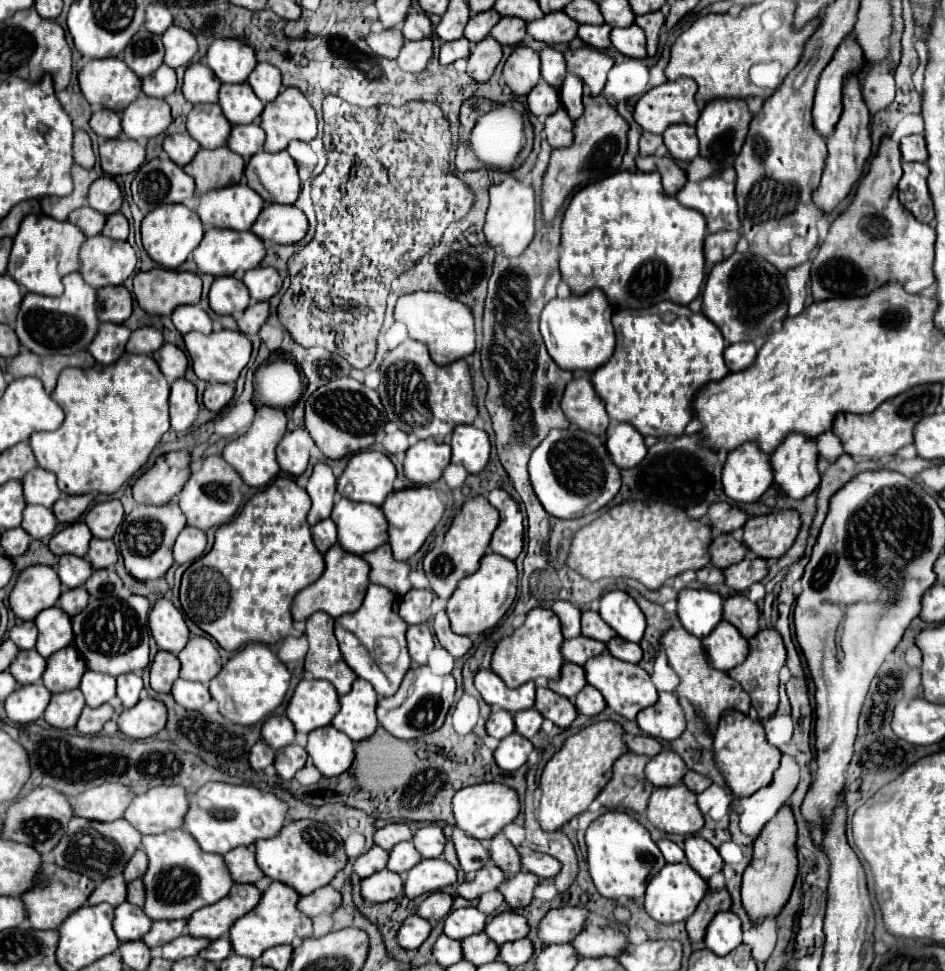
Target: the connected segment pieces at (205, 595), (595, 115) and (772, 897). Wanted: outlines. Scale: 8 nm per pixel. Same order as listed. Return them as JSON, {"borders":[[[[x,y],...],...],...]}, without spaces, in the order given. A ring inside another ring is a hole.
{"borders":[[[[278,477],[270,483],[268,489],[258,491],[254,497],[250,497],[236,519],[218,527],[216,541],[210,553],[194,561],[184,571],[180,585],[180,605],[188,619],[194,621],[202,631],[212,635],[222,649],[236,651],[242,645],[254,641],[274,645],[284,637],[302,635],[292,625],[292,599],[300,589],[308,587],[324,573],[324,557],[314,547],[310,525],[306,521],[308,511],[308,493],[298,487],[290,477]]],[[[584,91],[584,113],[578,121],[574,121],[574,143],[570,147],[552,151],[548,169],[542,177],[542,219],[546,223],[552,223],[564,199],[578,185],[610,177],[620,169],[622,155],[626,153],[626,135],[628,123],[616,113],[612,105],[608,105],[606,97],[590,97],[590,93]]],[[[782,805],[754,841],[754,857],[742,879],[742,903],[754,923],[760,923],[770,915],[778,915],[790,897],[794,879],[798,875],[796,837],[794,815],[788,805]]]]}

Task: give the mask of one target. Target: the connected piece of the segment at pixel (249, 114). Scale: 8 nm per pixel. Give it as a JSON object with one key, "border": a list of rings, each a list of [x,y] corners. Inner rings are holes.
{"border":[[[248,83],[222,85],[220,107],[232,125],[250,125],[264,111],[264,103],[254,95]]]}

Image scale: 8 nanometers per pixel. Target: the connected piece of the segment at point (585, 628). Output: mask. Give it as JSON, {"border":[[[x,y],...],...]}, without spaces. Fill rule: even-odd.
{"border":[[[584,611],[582,613],[582,635],[598,639],[598,641],[610,641],[616,633],[602,621],[602,617],[596,611]]]}

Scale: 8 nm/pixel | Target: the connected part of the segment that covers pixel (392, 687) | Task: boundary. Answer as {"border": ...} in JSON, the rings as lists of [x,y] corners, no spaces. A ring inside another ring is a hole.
{"border":[[[372,583],[368,587],[362,607],[354,613],[340,615],[336,619],[334,633],[340,643],[340,651],[342,651],[344,661],[360,679],[366,679],[368,683],[372,683],[374,691],[380,697],[386,697],[386,695],[390,697],[398,691],[404,673],[410,669],[410,655],[406,649],[406,639],[404,639],[406,623],[398,617],[398,597],[394,597],[394,593],[390,593],[382,585]],[[386,639],[388,641],[392,639],[398,643],[398,655],[392,657],[390,661],[388,661],[388,651],[386,651],[388,649]]]}

